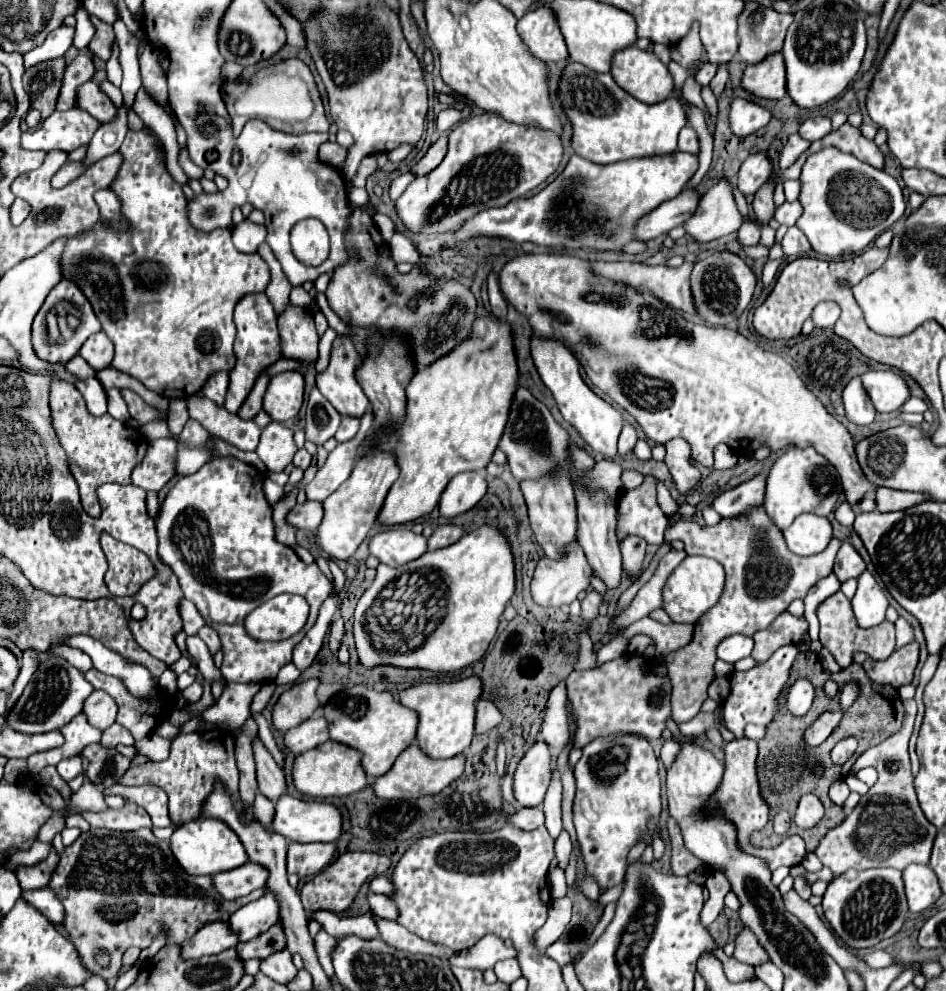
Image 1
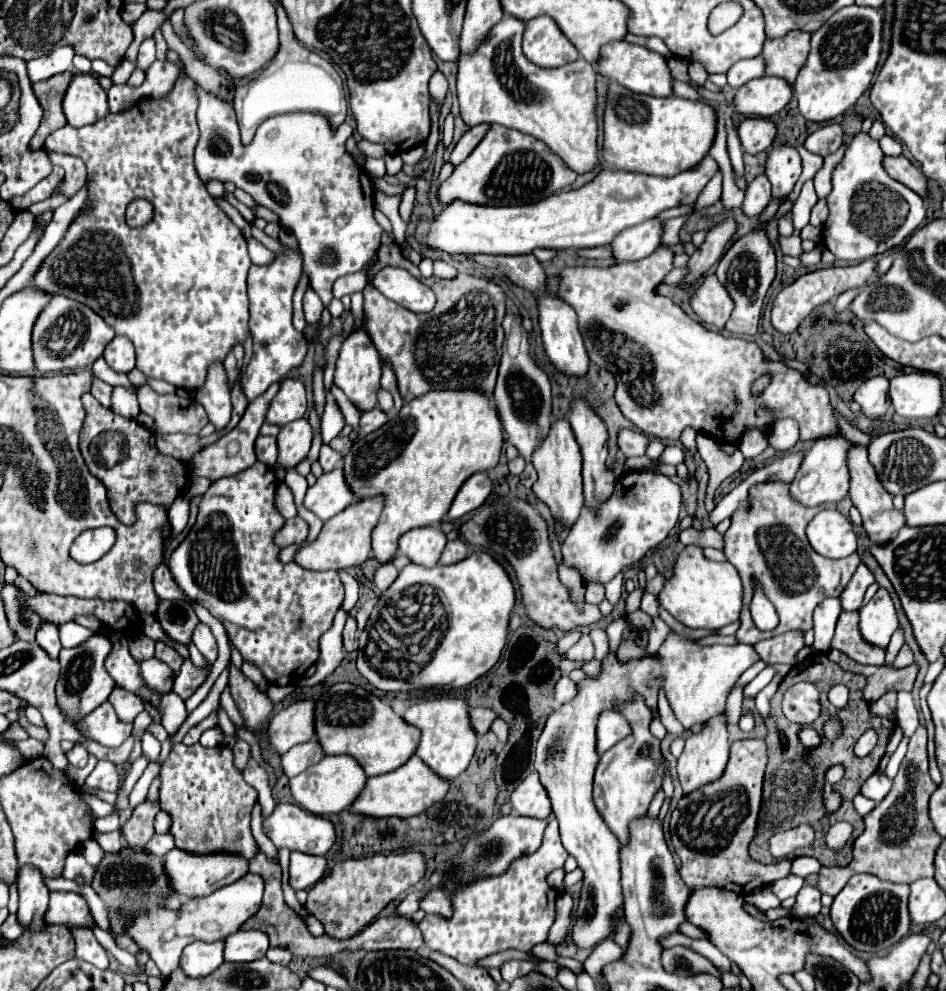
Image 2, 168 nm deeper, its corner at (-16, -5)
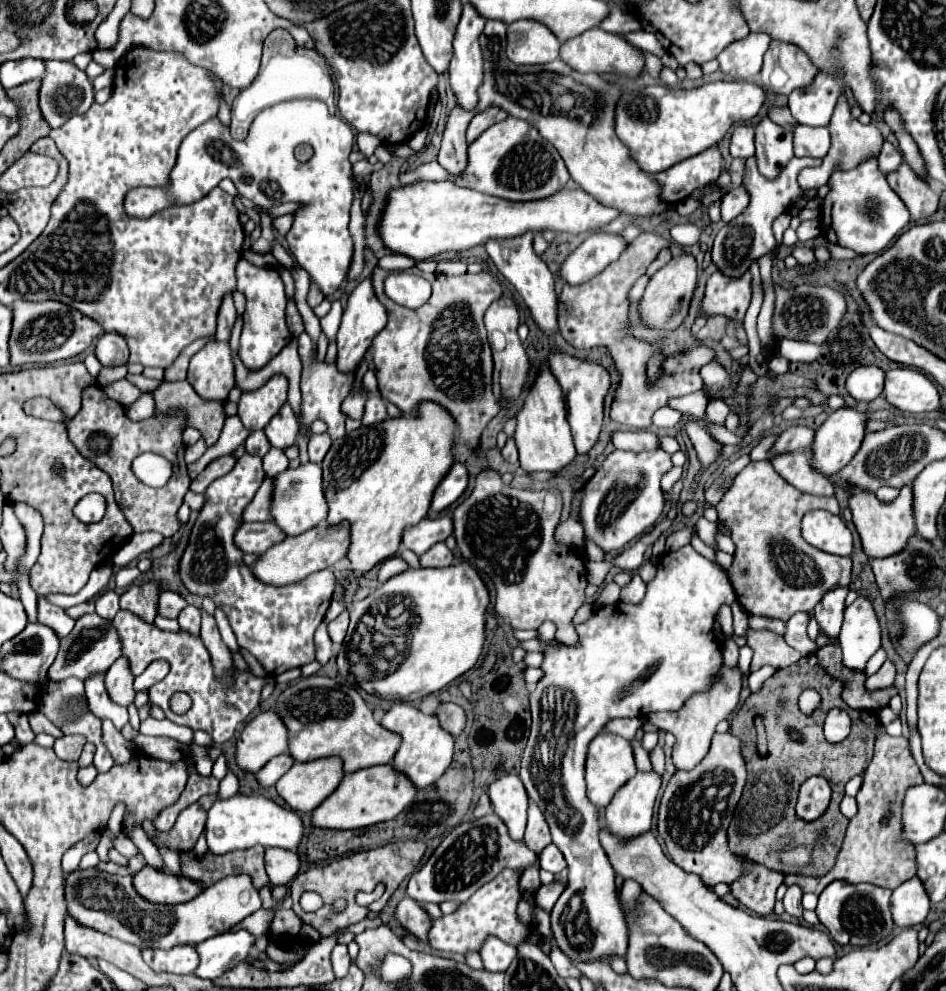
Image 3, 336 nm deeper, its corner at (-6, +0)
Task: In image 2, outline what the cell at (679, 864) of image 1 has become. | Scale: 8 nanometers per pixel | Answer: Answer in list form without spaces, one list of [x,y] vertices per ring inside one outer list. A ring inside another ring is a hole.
[[[738,740],[730,748],[730,762],[726,772],[722,774],[720,780],[688,794],[682,796],[676,810],[672,812],[670,820],[670,834],[672,834],[672,844],[676,854],[682,860],[680,866],[680,876],[690,888],[706,888],[706,886],[716,886],[716,888],[726,888],[726,886],[766,886],[772,884],[778,878],[784,878],[790,874],[792,860],[782,860],[776,864],[760,864],[750,858],[748,846],[752,838],[756,836],[756,820],[760,814],[760,804],[762,804],[762,782],[764,782],[764,768],[766,768],[768,756],[766,756],[766,742],[764,740]]]

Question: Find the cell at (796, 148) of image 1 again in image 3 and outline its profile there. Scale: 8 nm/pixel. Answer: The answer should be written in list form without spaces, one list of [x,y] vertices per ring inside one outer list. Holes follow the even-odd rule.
[[[748,157],[746,159],[746,171],[744,171],[744,179],[742,185],[746,187],[748,195],[750,195],[750,203],[748,207],[742,211],[742,215],[738,215],[736,219],[732,219],[726,227],[722,227],[714,239],[714,247],[712,247],[712,261],[718,265],[718,269],[728,275],[728,277],[740,277],[744,271],[748,271],[750,263],[754,259],[758,259],[760,255],[766,255],[774,245],[774,233],[772,233],[772,223],[778,215],[790,211],[794,207],[794,203],[800,197],[806,199],[814,199],[816,191],[806,191],[798,185],[796,177],[800,173],[800,169],[804,167],[816,167],[820,165],[822,159],[810,159],[810,157],[794,157],[790,159],[790,163],[784,167],[782,175],[778,175],[778,179],[766,179],[764,175],[760,175],[758,167],[756,167],[756,159]]]

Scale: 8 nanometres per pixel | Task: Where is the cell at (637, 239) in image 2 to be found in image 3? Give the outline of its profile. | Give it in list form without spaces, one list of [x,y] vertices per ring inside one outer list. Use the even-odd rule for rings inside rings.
[[[594,233],[564,259],[558,269],[558,277],[568,285],[586,283],[616,261],[624,247],[626,241],[620,235]]]

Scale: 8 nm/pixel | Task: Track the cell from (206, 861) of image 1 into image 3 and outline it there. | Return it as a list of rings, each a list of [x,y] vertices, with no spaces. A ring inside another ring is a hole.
[[[150,865],[142,867],[134,875],[132,883],[138,895],[150,903],[186,903],[202,891],[202,885],[198,881],[176,877],[172,873],[162,875]]]

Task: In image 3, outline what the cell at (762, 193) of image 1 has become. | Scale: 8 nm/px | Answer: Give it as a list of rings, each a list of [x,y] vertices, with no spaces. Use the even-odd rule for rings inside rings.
[[[764,117],[756,127],[756,159],[760,173],[772,179],[792,157],[792,131]]]

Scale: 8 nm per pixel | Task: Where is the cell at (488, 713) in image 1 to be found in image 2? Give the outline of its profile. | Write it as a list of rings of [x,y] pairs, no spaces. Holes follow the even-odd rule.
[[[470,708],[470,710],[472,710],[470,718],[472,718],[474,730],[478,732],[478,736],[484,736],[490,730],[492,722],[498,718],[496,712],[490,710],[490,708]]]

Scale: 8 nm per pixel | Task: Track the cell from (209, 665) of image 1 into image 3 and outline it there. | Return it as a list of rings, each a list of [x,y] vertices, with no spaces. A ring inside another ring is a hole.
[[[188,605],[180,611],[178,615],[178,623],[182,629],[198,635],[200,633],[200,609],[194,607],[194,605]]]

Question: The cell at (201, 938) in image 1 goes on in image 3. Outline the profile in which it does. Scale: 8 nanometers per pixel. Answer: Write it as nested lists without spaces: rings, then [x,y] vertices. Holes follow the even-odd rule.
[[[178,945],[174,949],[144,949],[142,951],[144,961],[154,971],[166,971],[166,973],[194,973],[198,967],[198,953],[192,945]]]

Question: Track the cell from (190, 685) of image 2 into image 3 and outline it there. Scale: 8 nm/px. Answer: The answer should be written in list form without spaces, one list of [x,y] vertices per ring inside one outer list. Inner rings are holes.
[[[118,611],[118,615],[114,617],[114,627],[118,629],[118,635],[120,635],[120,641],[122,641],[122,653],[128,657],[130,661],[130,669],[134,675],[140,675],[152,661],[156,659],[164,659],[170,663],[170,671],[168,675],[160,681],[160,683],[154,683],[150,689],[148,689],[148,695],[150,695],[150,703],[152,705],[158,705],[166,719],[170,719],[172,723],[176,725],[186,725],[186,727],[192,727],[192,729],[204,729],[208,731],[212,737],[214,737],[214,743],[216,745],[222,745],[226,743],[228,739],[232,739],[236,727],[240,723],[244,723],[244,719],[258,707],[260,703],[260,691],[262,691],[262,685],[264,685],[264,679],[262,677],[256,677],[252,671],[240,671],[240,669],[234,669],[234,679],[230,685],[224,685],[222,681],[216,679],[214,675],[214,667],[212,667],[212,659],[210,659],[210,653],[206,651],[206,645],[202,643],[200,635],[190,635],[188,631],[162,631],[158,629],[156,625],[152,623],[146,623],[144,619],[138,619],[138,615],[134,615],[132,611]],[[176,691],[186,691],[190,697],[192,697],[192,707],[186,715],[174,715],[168,701],[170,697],[176,693]]]

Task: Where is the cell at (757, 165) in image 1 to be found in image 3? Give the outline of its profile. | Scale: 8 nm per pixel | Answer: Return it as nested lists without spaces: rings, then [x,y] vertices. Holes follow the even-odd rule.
[[[742,185],[736,187],[736,189],[730,189],[730,191],[722,197],[722,201],[720,201],[722,221],[724,221],[724,223],[730,223],[734,217],[738,217],[738,215],[746,209],[748,201],[750,201],[750,197],[748,197],[748,193],[746,193],[746,189],[744,189]]]

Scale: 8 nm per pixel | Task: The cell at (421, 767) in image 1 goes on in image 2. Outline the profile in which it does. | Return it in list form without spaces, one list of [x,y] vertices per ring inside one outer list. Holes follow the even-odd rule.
[[[412,756],[398,770],[382,774],[382,776],[368,778],[366,788],[356,798],[356,802],[352,804],[350,810],[358,812],[358,814],[364,814],[364,816],[376,816],[376,818],[380,818],[380,816],[410,818],[410,816],[416,816],[416,814],[424,812],[432,804],[440,802],[448,794],[448,788],[450,788],[448,780],[438,778],[436,772],[432,772],[418,756]]]

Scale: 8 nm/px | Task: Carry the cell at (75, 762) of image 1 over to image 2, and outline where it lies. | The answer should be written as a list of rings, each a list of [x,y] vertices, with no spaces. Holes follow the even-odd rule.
[[[76,744],[70,752],[66,752],[66,758],[68,758],[68,762],[70,762],[72,766],[76,766],[76,768],[84,768],[86,762],[88,762],[88,752],[86,752],[84,746]]]

